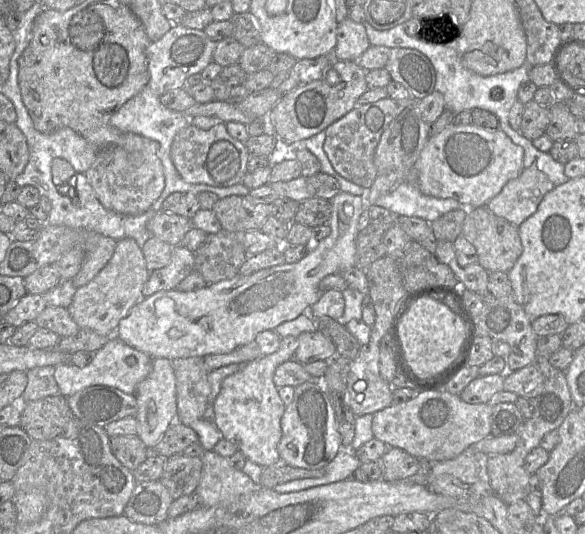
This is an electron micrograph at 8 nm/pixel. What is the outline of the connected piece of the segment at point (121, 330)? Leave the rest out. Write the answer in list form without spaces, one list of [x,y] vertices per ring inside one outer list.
[[[340,192],[330,200],[331,217],[329,226],[331,233],[319,242],[313,242],[311,251],[296,263],[284,263],[262,269],[251,274],[222,280],[206,287],[184,292],[178,289],[158,291],[137,302],[130,312],[120,320],[116,336],[127,345],[141,351],[151,358],[166,358],[169,360],[203,357],[214,354],[226,354],[239,347],[255,341],[256,336],[265,330],[275,328],[287,321],[299,317],[309,311],[322,292],[320,281],[327,275],[340,273],[358,265],[356,238],[364,222],[366,203],[361,196]]]

